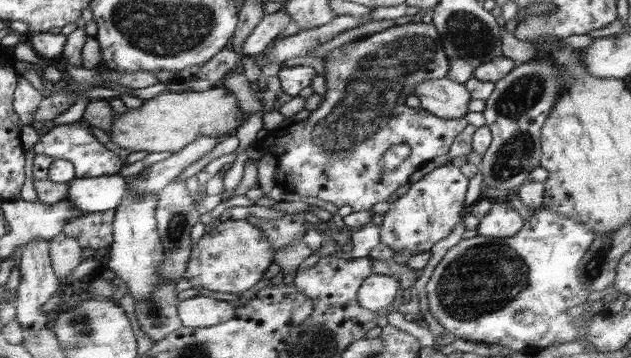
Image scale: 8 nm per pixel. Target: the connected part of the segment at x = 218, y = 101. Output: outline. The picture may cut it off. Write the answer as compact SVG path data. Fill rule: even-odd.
M216 85L202 92L163 91L153 98L144 100L141 108L128 109L125 114L117 114L113 110L116 118L113 120L111 131L107 134L120 147L131 151L149 153L170 151L174 154L202 135L216 135L220 139L234 134L242 125L242 119L247 116L247 113L241 109L237 96L223 85Z

